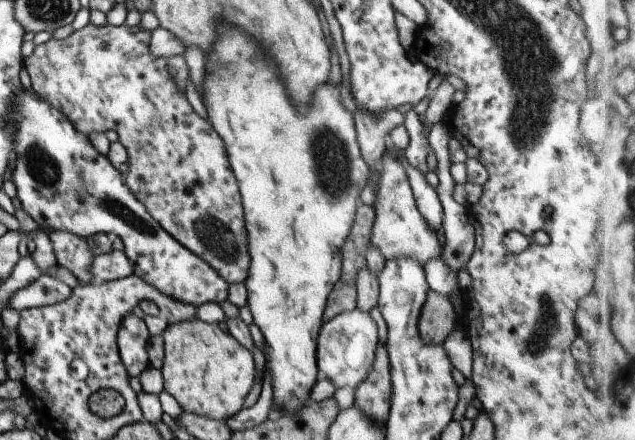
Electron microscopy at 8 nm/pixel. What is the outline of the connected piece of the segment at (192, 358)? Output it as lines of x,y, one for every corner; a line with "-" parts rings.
196,317
168,324
162,332
164,353
162,367
164,390
181,405
184,412
225,421
243,408
245,397
255,384
253,354
230,333

